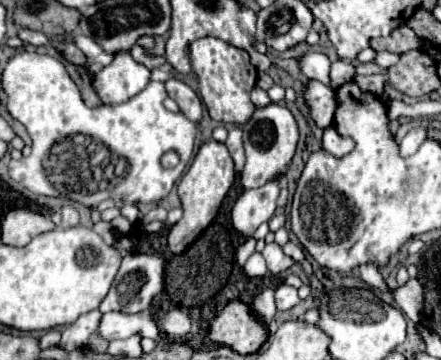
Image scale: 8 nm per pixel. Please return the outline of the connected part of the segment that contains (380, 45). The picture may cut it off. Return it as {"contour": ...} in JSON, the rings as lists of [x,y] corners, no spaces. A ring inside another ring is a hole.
{"contour":[[[406,24],[398,26],[390,36],[386,38],[374,38],[370,44],[376,52],[380,50],[388,50],[388,52],[396,52],[396,54],[404,54],[408,50],[418,50],[422,48],[422,40],[414,34],[412,28],[408,28]]]}

